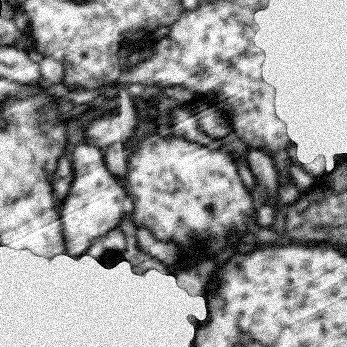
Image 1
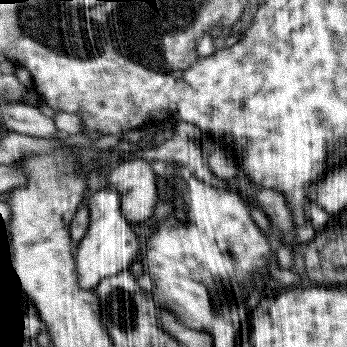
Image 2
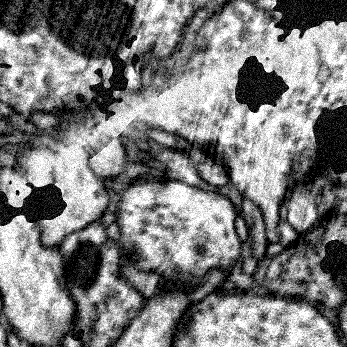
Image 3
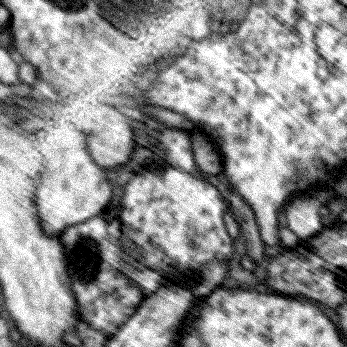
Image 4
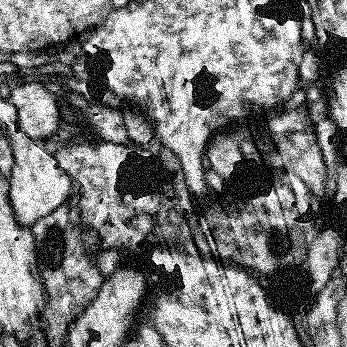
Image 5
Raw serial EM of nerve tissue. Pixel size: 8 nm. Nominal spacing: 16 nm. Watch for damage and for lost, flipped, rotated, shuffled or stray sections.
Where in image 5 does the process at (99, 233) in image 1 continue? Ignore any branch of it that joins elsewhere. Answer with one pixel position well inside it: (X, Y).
(42, 182)

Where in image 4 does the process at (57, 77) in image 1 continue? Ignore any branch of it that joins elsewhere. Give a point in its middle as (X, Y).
(28, 74)

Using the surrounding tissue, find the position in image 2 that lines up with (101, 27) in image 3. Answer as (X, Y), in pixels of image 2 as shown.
(168, 7)

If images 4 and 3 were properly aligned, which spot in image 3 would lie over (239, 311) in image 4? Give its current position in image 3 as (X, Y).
(230, 315)

